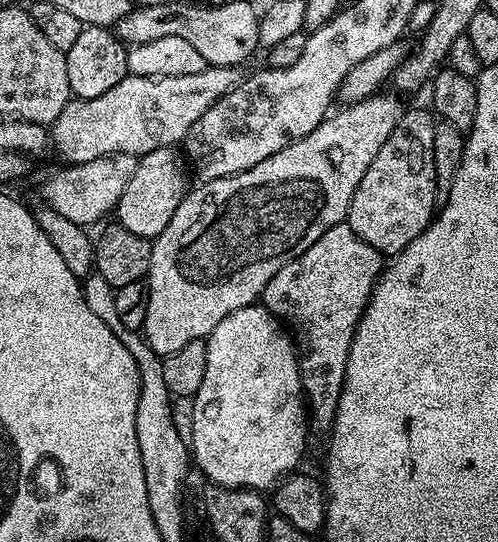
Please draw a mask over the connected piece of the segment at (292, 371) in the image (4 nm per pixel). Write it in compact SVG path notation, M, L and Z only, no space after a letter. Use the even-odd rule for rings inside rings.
M257 303L239 308L238 311L231 312L230 315L222 319L216 328L207 337L207 361L206 374L202 379L202 386L194 396L194 421L193 421L193 443L190 451L196 466L208 477L208 481L213 484L226 486L228 488L254 489L257 491L271 490L280 480L283 480L288 473L293 472L306 449L308 441L308 412L306 402L301 387L301 373L299 358L296 355L295 342L285 331L279 318L273 316L263 304Z

